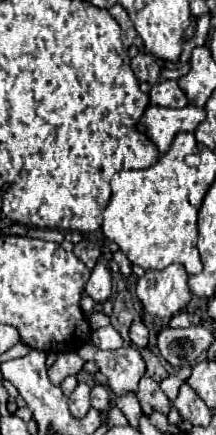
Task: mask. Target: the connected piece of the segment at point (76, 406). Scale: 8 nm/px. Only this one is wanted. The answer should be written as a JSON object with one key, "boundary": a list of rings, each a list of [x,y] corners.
{"boundary":[[[78,383],[74,393],[70,395],[70,413],[74,419],[82,419],[90,409],[90,385]]]}

